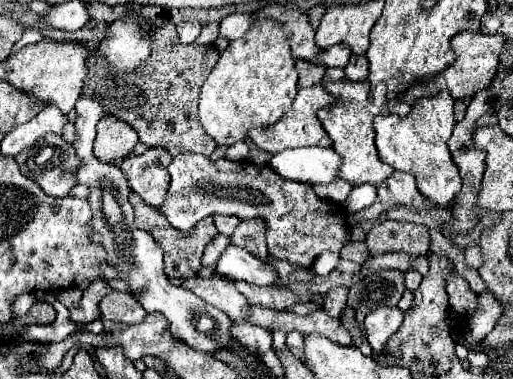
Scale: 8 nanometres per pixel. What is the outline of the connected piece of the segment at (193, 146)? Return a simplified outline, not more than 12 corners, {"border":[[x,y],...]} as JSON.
{"border":[[154,28],[134,72],[88,54],[82,94],[150,148],[210,156],[198,94],[214,44]]}

